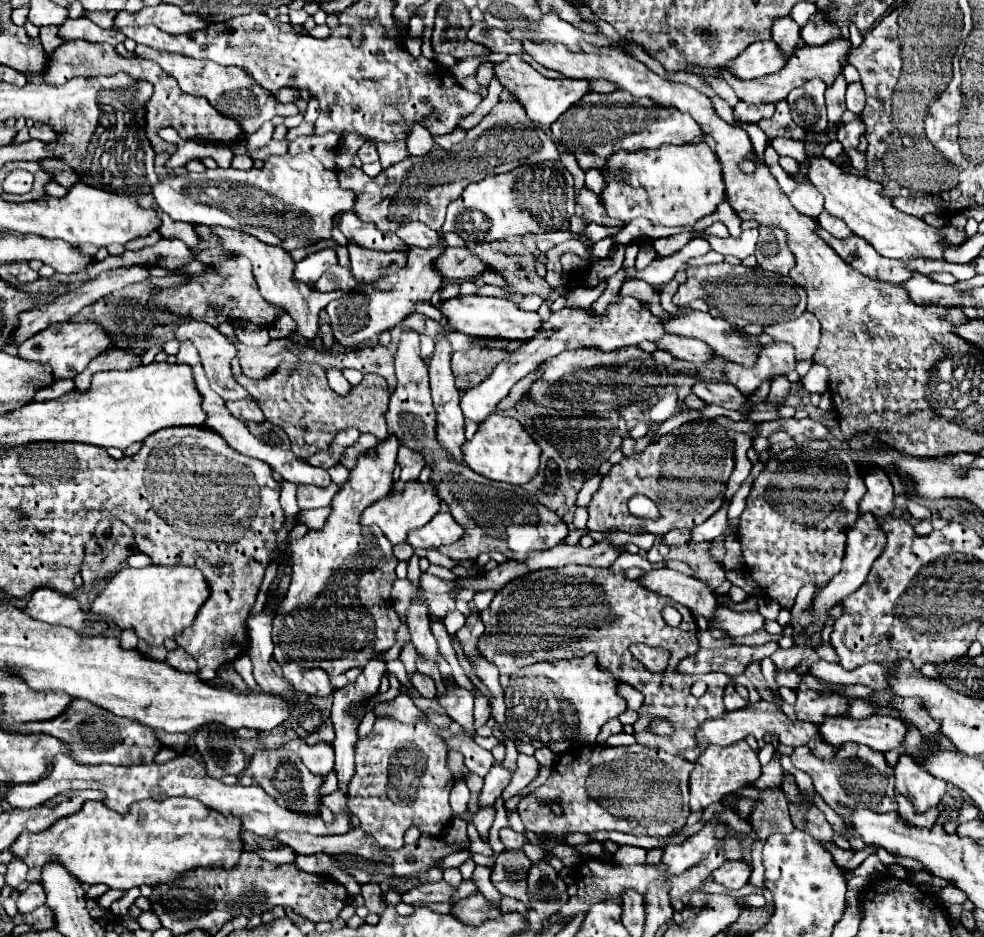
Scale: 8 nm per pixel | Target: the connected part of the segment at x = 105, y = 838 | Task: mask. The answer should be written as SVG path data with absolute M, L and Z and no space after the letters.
M171 798L171 800L155 801L151 799L135 802L127 814L119 814L109 810L103 802L85 802L83 808L67 818L61 818L49 830L41 834L33 834L25 830L17 842L9 848L13 856L21 858L29 868L43 868L57 858L73 878L77 878L83 886L107 884L115 890L129 890L141 884L157 886L163 882L179 880L179 876L193 868L215 868L221 864L223 870L229 870L237 864L239 854L243 850L239 818L227 818L215 810L207 810L195 798Z

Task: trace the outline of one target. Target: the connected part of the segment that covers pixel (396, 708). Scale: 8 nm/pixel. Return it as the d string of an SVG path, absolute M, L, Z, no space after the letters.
M399 694L397 698L393 698L389 702L375 704L373 714L391 716L393 720L399 720L399 722L419 722L419 718L423 716L421 710L413 704L413 700L407 694Z

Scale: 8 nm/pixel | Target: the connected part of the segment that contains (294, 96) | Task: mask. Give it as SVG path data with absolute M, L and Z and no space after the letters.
M282 88L275 94L275 98L280 103L295 103L300 98L300 93L296 89Z

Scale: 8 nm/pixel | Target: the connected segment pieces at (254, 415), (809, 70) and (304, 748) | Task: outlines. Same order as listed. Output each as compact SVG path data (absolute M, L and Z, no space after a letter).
M243 398L243 400L226 401L226 406L231 410L231 414L240 420L249 420L253 422L262 423L265 421L264 414L259 408L255 406L255 402L251 402L249 398Z
M837 38L837 40L831 40L827 42L827 46L805 46L805 48L797 48L795 54L791 56L791 60L787 60L787 64L775 72L775 74L767 74L763 78L755 78L755 80L747 80L747 82L739 82L737 78L731 78L727 74L727 70L697 70L699 76L719 76L719 78L725 78L731 88L737 92L737 96L745 102L751 102L751 104L761 104L761 102L771 102L771 104L777 104L779 100L785 100L787 94L793 90L793 88L799 88L803 86L805 82L813 80L813 78L821 78L827 86L831 86L835 82L835 78L843 72L843 66L841 66L841 58L847 56L851 52L851 42L845 40L845 38Z
M303 740L301 742L291 742L285 744L285 748L295 748L295 752L299 754L299 758L303 760L303 764L317 776L329 774L333 770L333 748L327 742L319 742L315 746L307 746Z

